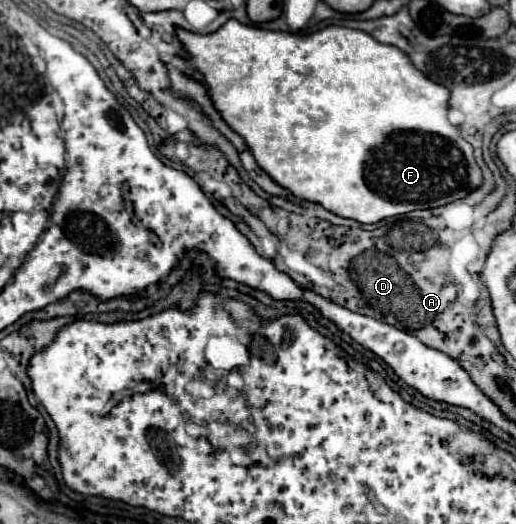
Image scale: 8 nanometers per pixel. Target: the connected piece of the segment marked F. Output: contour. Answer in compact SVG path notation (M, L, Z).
M227 20L217 32L211 34L193 34L183 28L177 30L177 38L183 46L185 62L187 66L203 76L203 84L207 86L209 98L215 106L215 110L221 114L221 118L227 122L227 126L237 132L249 150L253 152L257 164L265 174L271 176L271 180L285 190L289 190L293 196L321 204L329 212L341 216L341 218L351 218L363 224L373 224L383 218L391 218L397 214L407 214L411 210L423 210L423 208L435 208L443 206L449 202L455 202L459 198L465 198L469 192L473 192L481 184L481 170L475 164L473 158L473 148L467 140L461 138L459 130L447 120L447 100L449 100L449 90L441 84L431 82L427 76L423 76L409 60L405 52L401 52L395 46L381 44L369 34L361 30L351 30L343 26L327 26L323 30L311 32L311 34L291 34L291 32L273 32L273 30L263 30L257 26L247 26L237 20Z

